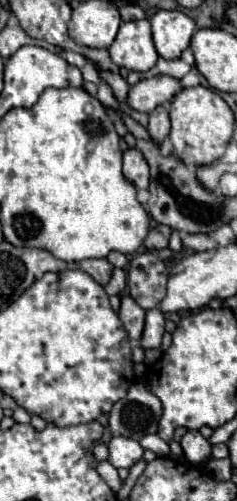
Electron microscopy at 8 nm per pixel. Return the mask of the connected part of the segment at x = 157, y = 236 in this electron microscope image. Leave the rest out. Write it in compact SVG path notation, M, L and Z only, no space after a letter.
M155 226L147 238L145 238L145 248L147 250L163 250L169 244L169 236L171 236L171 228L169 226Z

